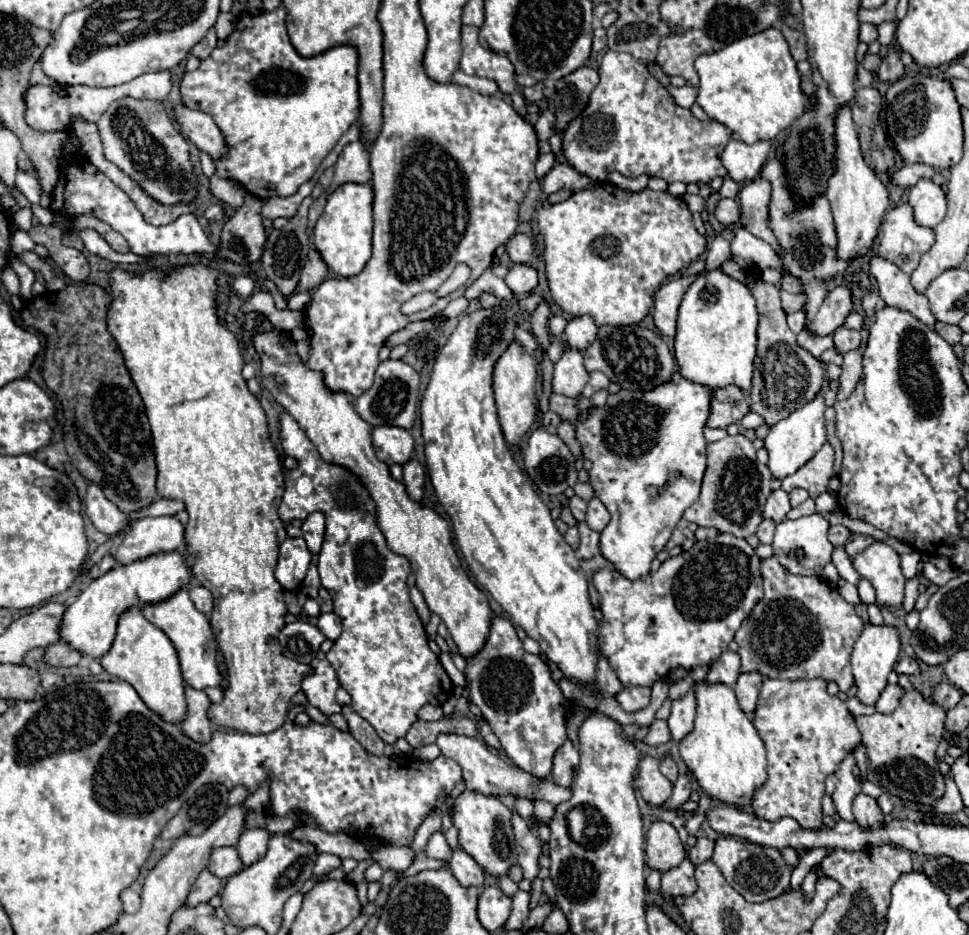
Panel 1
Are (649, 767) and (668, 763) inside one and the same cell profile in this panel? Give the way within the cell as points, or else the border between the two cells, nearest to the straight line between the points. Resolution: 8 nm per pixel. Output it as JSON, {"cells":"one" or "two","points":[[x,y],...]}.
{"cells":"two","points":[[660,758],[660,772],[673,783]]}

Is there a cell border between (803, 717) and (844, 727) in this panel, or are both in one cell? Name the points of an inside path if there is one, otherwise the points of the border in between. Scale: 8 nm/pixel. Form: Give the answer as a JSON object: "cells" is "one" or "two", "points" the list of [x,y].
{"cells":"one","points":[[823,723]]}

